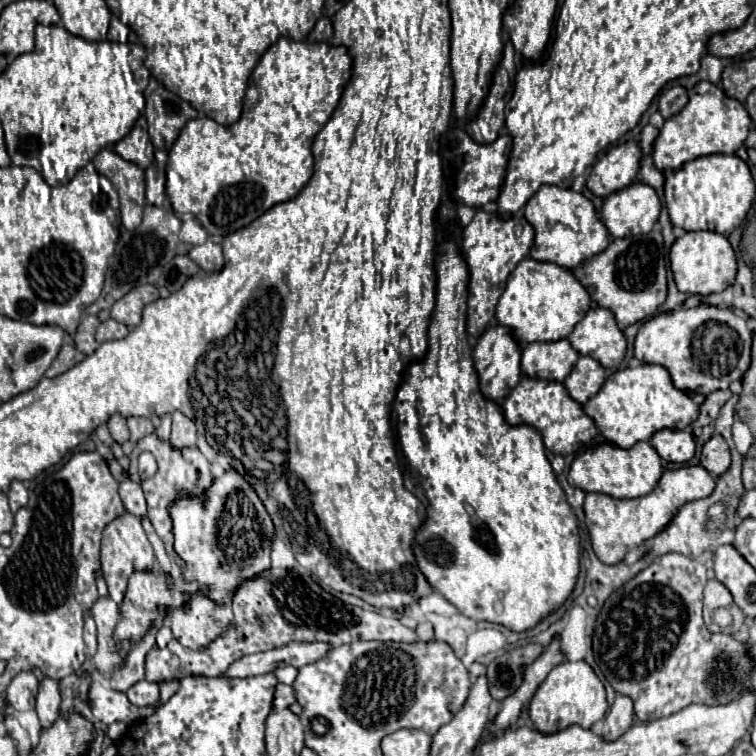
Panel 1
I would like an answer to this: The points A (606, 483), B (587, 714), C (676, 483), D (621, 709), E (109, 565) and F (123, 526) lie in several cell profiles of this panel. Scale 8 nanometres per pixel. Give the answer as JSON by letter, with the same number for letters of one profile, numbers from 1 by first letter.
{"A":1,"B":2,"C":3,"D":4,"E":5,"F":5}

